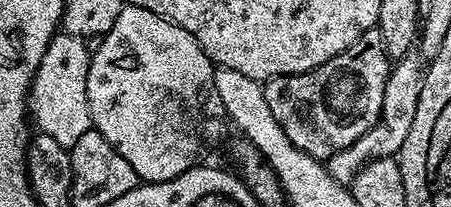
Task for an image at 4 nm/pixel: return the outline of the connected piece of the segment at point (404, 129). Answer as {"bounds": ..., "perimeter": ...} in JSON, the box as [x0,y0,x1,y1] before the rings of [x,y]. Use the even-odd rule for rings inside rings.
{"bounds":[328,55,424,183],"perimeter":[[[407,55],[391,68],[390,78],[384,91],[384,107],[378,122],[364,136],[356,139],[356,143],[329,154],[328,172],[331,177],[343,183],[353,182],[358,176],[358,170],[367,161],[374,161],[377,157],[394,157],[402,149],[404,139],[408,139],[408,131],[412,131],[412,119],[416,119],[416,103],[422,90],[424,76],[421,66],[418,67],[419,58],[415,57]]]}

